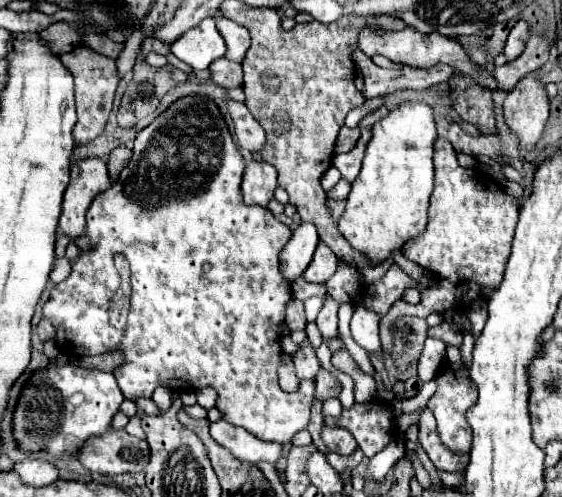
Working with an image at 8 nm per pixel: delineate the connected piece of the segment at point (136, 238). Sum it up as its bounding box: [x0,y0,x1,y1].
[42,96,314,440]

